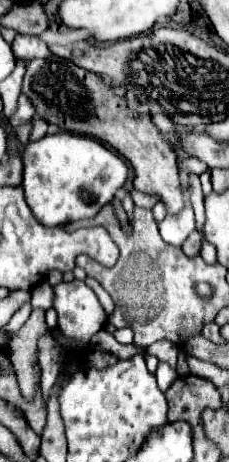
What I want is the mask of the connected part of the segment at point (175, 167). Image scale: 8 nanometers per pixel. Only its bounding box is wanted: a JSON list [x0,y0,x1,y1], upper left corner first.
[23,57,187,215]

